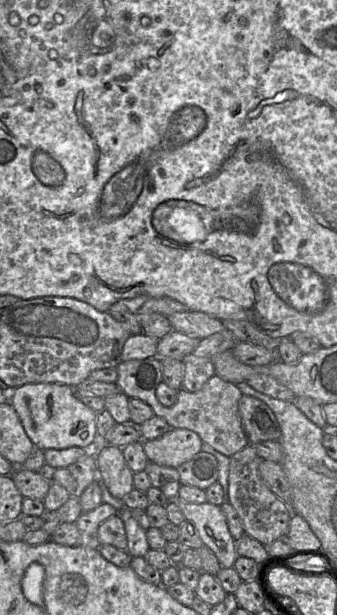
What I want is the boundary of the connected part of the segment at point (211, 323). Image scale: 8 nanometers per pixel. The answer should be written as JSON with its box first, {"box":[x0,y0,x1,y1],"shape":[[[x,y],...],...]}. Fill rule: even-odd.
{"box":[167,311,226,339],"shape":[[[200,311],[176,312],[167,318],[173,331],[197,339],[204,339],[226,329],[221,320]]]}

